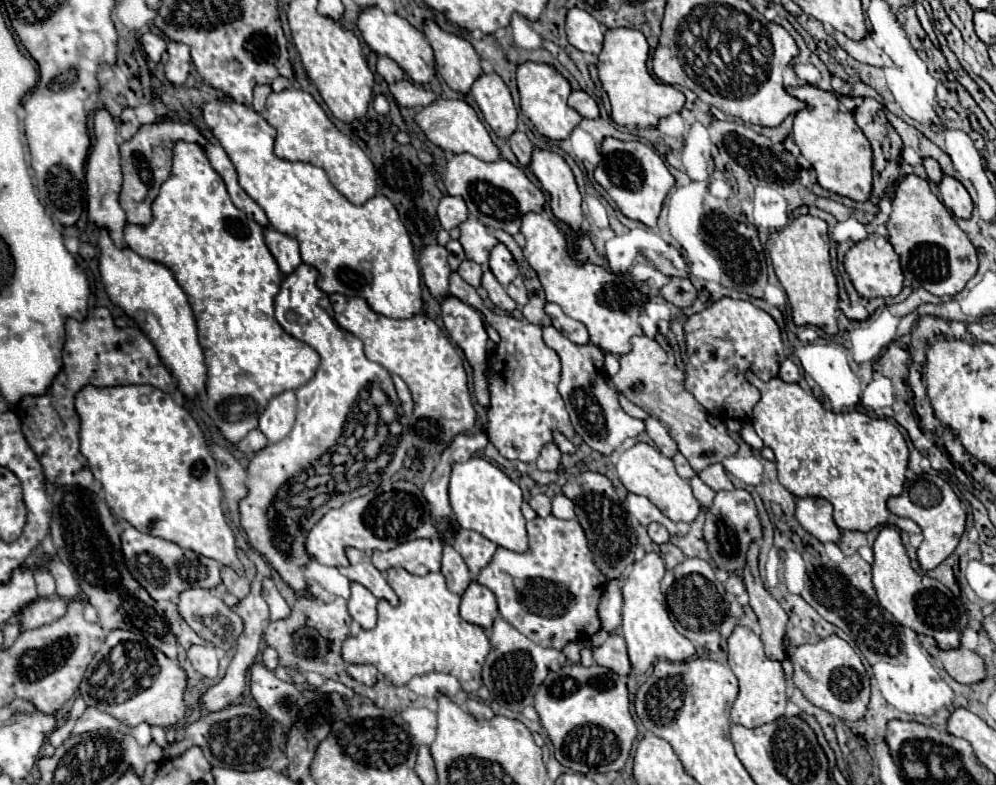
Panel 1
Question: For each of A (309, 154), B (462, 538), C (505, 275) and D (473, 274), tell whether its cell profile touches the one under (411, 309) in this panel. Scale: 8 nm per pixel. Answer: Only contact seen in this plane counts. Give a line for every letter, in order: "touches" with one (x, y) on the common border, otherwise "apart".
A: touches (314, 165)
B: apart
C: apart
D: apart

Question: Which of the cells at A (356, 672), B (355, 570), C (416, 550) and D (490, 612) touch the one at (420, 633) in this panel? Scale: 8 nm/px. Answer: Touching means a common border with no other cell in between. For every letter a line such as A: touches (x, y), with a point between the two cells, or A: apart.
A: touches (363, 664)
B: touches (393, 590)
C: touches (411, 572)
D: touches (466, 620)

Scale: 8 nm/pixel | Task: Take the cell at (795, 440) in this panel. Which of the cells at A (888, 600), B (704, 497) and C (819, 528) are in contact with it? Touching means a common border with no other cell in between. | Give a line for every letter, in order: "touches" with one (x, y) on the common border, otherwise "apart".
A: touches (891, 526)
B: apart
C: touches (825, 500)

